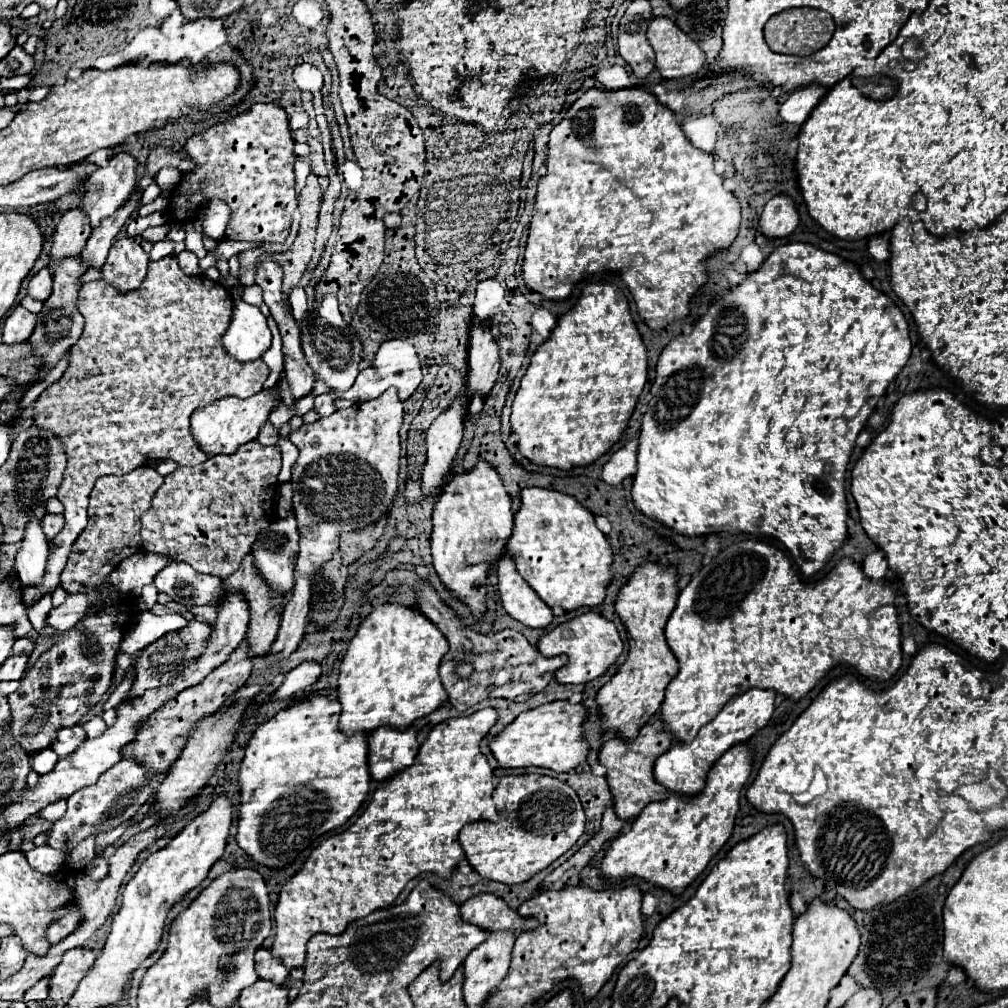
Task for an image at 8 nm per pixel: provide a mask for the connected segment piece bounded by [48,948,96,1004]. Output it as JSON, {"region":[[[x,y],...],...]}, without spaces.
{"region":[[[72,948],[62,956],[62,962],[54,968],[54,974],[50,976],[50,1000],[66,1004],[74,990],[78,988],[78,982],[84,978],[88,968],[94,964],[96,954],[88,948]]]}

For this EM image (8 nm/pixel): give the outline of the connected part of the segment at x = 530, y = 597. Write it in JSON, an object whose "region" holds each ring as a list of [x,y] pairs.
{"region":[[[504,554],[498,562],[498,594],[506,614],[524,626],[546,628],[552,622],[552,610],[516,572],[516,566],[508,554]]]}

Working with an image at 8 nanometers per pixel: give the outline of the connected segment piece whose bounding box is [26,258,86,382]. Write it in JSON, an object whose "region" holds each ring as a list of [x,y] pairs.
{"region":[[[66,258],[56,270],[54,270],[54,292],[52,296],[44,302],[40,314],[38,314],[38,322],[36,328],[30,336],[30,340],[26,340],[26,344],[34,344],[34,348],[38,348],[38,352],[42,352],[42,360],[46,360],[46,368],[42,368],[42,376],[38,376],[36,382],[42,382],[44,376],[58,364],[58,360],[68,352],[68,348],[72,344],[78,342],[80,334],[82,334],[82,326],[84,326],[84,318],[76,308],[76,298],[78,298],[78,286],[76,280],[86,272],[86,266],[80,264],[78,258]]]}

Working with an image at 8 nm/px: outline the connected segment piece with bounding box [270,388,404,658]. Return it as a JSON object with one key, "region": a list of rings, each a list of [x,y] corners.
{"region":[[[388,388],[374,400],[358,402],[346,410],[336,410],[332,416],[304,424],[290,434],[290,440],[300,450],[300,456],[292,466],[290,480],[294,488],[292,506],[300,530],[300,552],[294,566],[296,584],[290,600],[282,608],[280,630],[270,654],[288,658],[300,644],[308,624],[312,576],[338,550],[340,536],[344,532],[360,532],[362,528],[376,524],[392,508],[398,492],[398,430],[402,414],[404,410],[396,390]]]}

